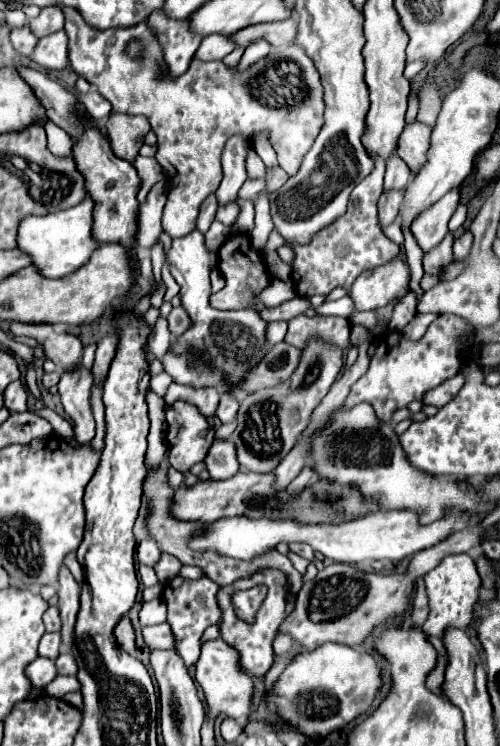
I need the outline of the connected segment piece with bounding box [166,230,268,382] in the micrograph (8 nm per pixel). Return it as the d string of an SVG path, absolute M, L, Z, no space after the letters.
M192 230L188 236L182 236L180 240L172 240L166 260L170 264L170 274L180 286L182 306L194 320L194 326L176 338L174 348L180 352L184 348L198 348L214 366L226 372L226 376L232 382L242 380L242 376L262 360L262 356L268 350L266 344L266 322L258 316L256 310L242 308L242 310L216 310L210 306L210 266L216 262L216 258L210 258L210 254L204 248L204 236L198 230Z

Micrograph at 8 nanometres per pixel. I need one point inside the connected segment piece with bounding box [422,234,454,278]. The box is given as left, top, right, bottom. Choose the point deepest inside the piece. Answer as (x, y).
(435, 263)

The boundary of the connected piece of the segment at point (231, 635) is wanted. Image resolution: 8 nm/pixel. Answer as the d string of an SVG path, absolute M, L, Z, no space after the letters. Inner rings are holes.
M266 568L266 570L260 570L256 572L254 576L246 578L246 580L236 580L232 586L224 586L220 588L218 592L218 600L220 600L220 608L222 608L222 622L220 622L220 634L222 638L232 644L238 654L240 654L240 666L250 674L250 676L256 676L256 678L262 678L272 662L274 662L274 650L272 650L272 640L274 636L278 634L278 626L282 624L282 620L286 618L286 596L288 596L288 580L286 576L280 572L280 570L274 570L274 568ZM266 584L268 588L268 594L260 606L260 610L256 612L254 616L254 622L244 622L242 618L234 616L234 604L232 604L232 596L234 592L240 592L240 590L248 590L248 588L254 587L254 585Z

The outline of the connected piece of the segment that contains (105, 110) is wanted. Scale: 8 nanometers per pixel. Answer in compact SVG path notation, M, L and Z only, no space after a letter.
M90 90L86 94L80 95L78 99L95 120L104 119L111 112L111 104L97 91Z

